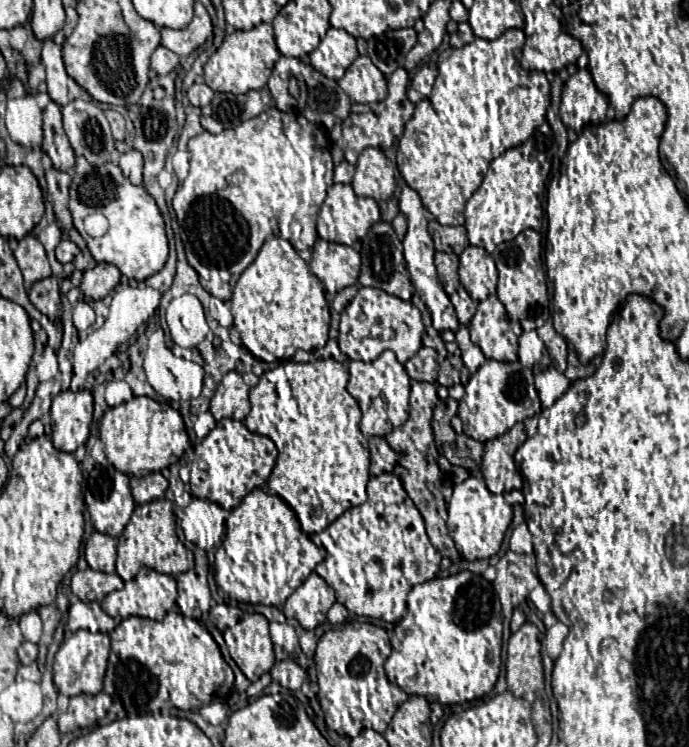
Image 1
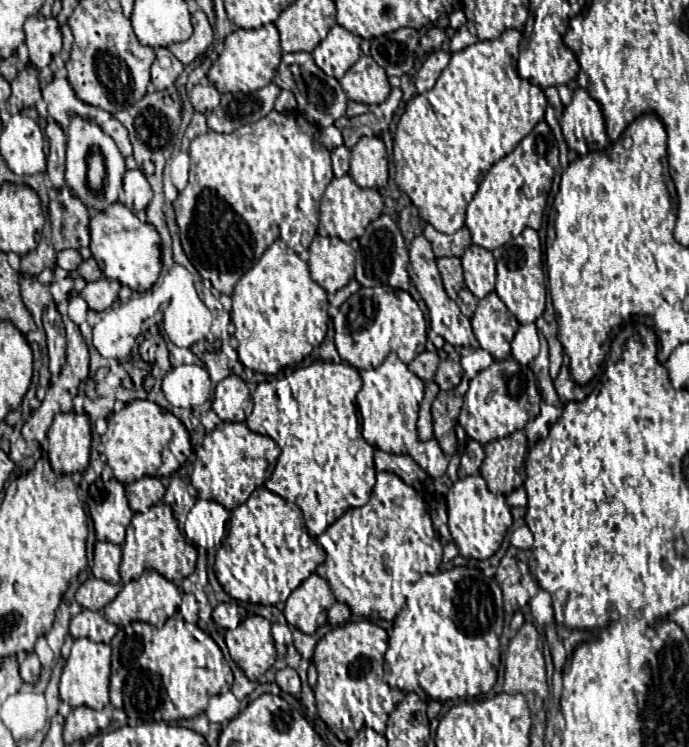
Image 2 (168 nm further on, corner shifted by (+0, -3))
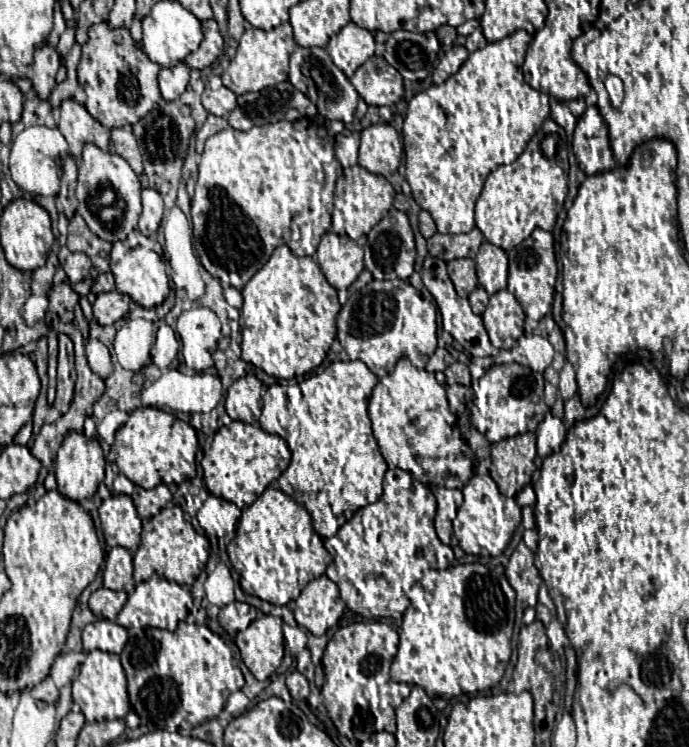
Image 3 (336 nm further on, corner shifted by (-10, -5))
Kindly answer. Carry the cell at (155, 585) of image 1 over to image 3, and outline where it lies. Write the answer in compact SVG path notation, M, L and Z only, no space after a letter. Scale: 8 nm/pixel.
M150 577L148 581L136 585L134 593L128 595L126 605L122 607L122 611L118 613L116 623L122 627L141 626L142 628L156 627L158 629L168 629L174 631L178 627L178 623L186 619L190 607L193 606L193 597L190 591L178 585L178 583L170 583L164 577Z

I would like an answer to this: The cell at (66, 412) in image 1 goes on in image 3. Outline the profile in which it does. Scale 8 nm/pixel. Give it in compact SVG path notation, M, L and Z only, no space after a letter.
M70 431L56 455L54 461L54 473L56 473L56 481L58 481L58 491L74 501L82 501L86 497L92 497L96 487L100 485L100 481L104 479L104 453L100 447L98 439L88 439L84 433L78 431Z

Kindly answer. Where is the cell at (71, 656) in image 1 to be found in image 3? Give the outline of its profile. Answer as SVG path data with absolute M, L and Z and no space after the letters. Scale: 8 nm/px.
M94 649L86 653L86 661L80 665L80 675L72 683L72 699L80 705L88 723L100 719L122 719L130 711L126 693L126 675L120 665L120 657Z

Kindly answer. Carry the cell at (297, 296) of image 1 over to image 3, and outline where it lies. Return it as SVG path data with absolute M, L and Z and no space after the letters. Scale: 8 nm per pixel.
M286 244L280 245L272 253L268 263L246 283L242 295L244 295L244 305L240 311L244 317L242 359L246 363L252 363L254 367L264 369L268 375L278 379L302 379L306 373L310 373L324 361L332 341L336 339L336 315L340 311L340 303L336 289L326 281L318 263L312 257L298 257L286 247Z

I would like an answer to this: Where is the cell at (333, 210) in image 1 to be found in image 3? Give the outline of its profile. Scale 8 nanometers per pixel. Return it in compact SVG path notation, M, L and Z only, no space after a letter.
M360 165L348 167L342 171L342 177L336 183L331 231L340 236L347 235L356 241L358 237L368 235L370 229L392 209L392 201L394 189L384 177L368 173Z

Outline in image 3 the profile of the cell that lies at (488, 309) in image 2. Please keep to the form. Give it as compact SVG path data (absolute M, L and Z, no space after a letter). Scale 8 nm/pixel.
M506 289L494 293L482 313L484 327L496 349L512 349L524 333L524 311L516 297Z

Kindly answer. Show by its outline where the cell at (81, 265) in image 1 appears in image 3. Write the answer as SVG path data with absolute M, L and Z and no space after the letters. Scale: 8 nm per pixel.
M100 273L98 279L92 285L92 293L104 293L104 291L112 291L114 289L114 275L112 273Z

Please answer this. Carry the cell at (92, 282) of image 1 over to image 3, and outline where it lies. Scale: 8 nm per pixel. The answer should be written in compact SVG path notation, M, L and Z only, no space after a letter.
M110 291L110 293L96 295L92 309L94 309L94 317L100 325L112 325L128 313L128 305L130 305L128 295L118 293L118 291Z

